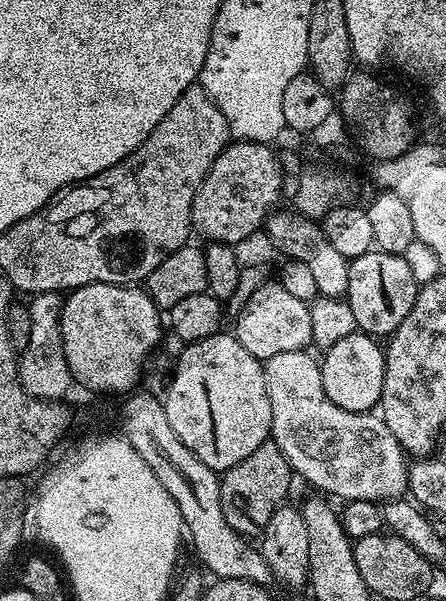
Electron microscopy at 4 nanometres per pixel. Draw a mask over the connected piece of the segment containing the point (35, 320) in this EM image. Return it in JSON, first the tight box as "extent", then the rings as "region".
{"extent":[19,291,73,401],"region":[[[57,291],[34,296],[29,303],[29,345],[21,349],[19,360],[19,380],[21,385],[35,399],[59,401],[73,387],[69,361],[65,361],[65,345],[59,328],[59,318],[64,296]]]}

